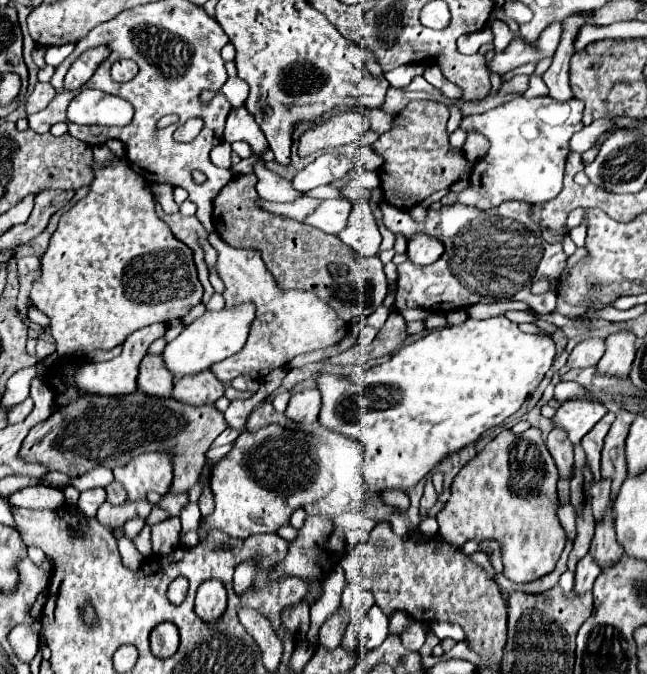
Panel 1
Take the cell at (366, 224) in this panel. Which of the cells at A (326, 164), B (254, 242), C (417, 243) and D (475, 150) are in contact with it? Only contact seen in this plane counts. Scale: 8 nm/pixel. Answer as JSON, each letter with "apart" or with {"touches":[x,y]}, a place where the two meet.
{"A":"apart","B":{"touches":[351,247]},"C":"apart","D":"apart"}

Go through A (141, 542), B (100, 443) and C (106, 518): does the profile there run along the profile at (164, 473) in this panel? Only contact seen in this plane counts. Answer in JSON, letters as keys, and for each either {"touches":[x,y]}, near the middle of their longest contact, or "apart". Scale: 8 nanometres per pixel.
{"A":"apart","B":{"touches":[154,451]},"C":{"touches":[136,500]}}

